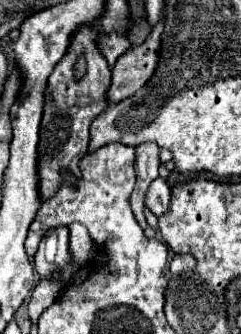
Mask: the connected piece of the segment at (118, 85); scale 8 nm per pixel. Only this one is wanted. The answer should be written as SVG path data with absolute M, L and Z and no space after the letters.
M162 22L154 26L154 30L148 34L144 44L126 50L116 60L112 68L112 82L108 88L108 102L126 100L148 82L158 62L160 34L162 34Z

